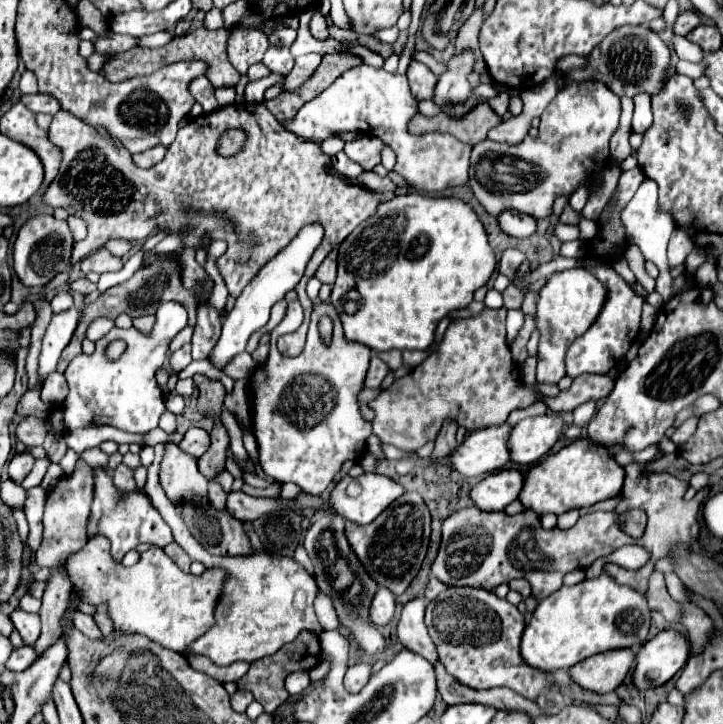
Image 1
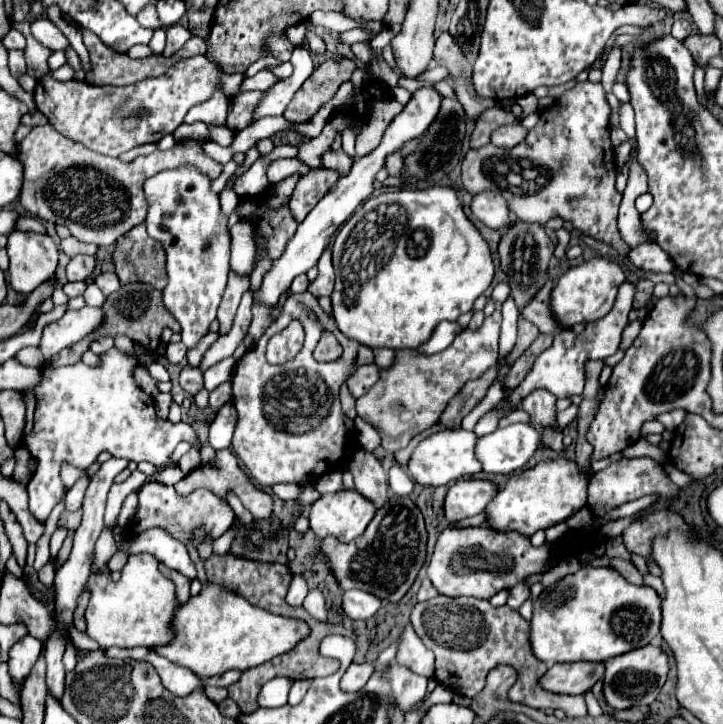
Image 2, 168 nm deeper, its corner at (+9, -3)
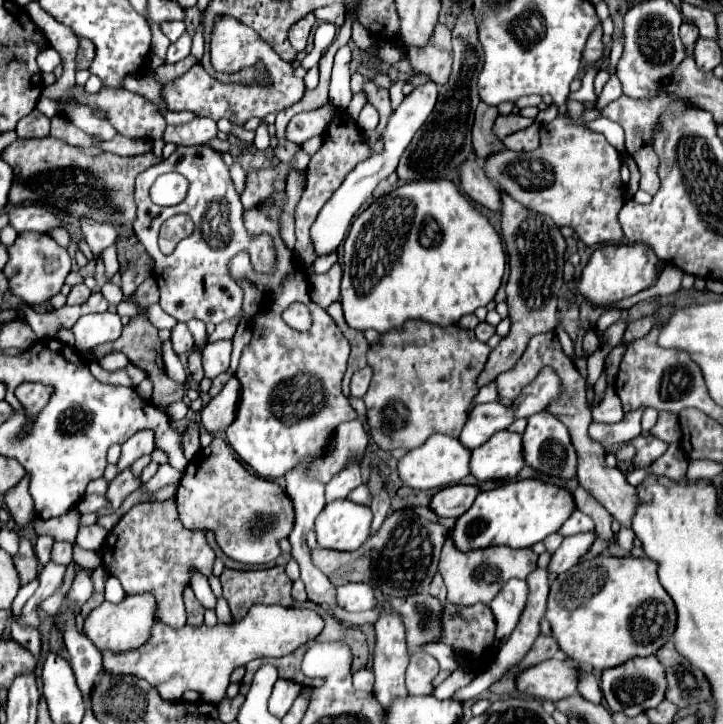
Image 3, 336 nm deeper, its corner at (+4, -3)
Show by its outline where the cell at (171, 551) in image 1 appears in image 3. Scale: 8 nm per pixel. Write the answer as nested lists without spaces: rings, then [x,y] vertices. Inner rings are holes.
[[[187,588],[183,592],[183,598],[185,598],[185,608],[187,608],[187,624],[189,626],[201,626],[203,624],[203,606],[199,606],[199,600],[195,598],[193,590]]]

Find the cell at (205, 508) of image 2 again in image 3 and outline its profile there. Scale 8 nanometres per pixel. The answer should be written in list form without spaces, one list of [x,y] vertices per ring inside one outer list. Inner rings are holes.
[[[175,500],[167,502],[145,502],[137,504],[125,514],[115,530],[111,530],[101,548],[101,560],[105,570],[119,578],[123,590],[127,594],[151,594],[157,602],[155,620],[171,626],[185,626],[185,606],[183,606],[183,590],[191,582],[191,570],[199,570],[205,578],[213,572],[215,552],[205,540],[205,532],[187,530],[177,516]]]

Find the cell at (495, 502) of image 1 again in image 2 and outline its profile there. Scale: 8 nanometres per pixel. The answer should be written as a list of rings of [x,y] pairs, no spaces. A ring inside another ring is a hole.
[[[458,480],[446,494],[446,518],[450,522],[460,522],[484,512],[496,492],[498,484],[494,480]]]

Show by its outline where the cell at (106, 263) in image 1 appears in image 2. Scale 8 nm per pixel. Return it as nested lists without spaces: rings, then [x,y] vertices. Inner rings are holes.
[[[100,272],[98,276],[94,276],[94,282],[104,292],[104,296],[108,296],[108,294],[112,294],[112,292],[116,292],[120,288],[118,276],[114,272]]]

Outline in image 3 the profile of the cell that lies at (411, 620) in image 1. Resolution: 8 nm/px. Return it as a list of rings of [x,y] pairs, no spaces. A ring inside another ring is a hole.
[[[423,650],[415,652],[407,666],[407,692],[409,694],[431,694],[433,678],[439,674],[439,662],[425,654]]]

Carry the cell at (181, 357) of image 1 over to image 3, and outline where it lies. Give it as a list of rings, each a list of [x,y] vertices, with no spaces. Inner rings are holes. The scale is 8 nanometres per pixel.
[[[177,322],[177,326],[173,326],[173,330],[171,330],[171,342],[173,342],[173,350],[177,354],[191,352],[195,348],[193,336],[191,336],[187,324],[183,324],[183,322]]]

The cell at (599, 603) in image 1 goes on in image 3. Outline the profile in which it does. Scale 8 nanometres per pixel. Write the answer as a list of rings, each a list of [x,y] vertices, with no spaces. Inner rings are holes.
[[[635,556],[585,558],[571,570],[567,570],[567,574],[557,576],[551,582],[545,618],[551,624],[553,638],[559,642],[559,648],[571,660],[579,664],[587,662],[599,670],[621,666],[637,656],[655,654],[661,646],[665,646],[673,638],[677,626],[677,610],[671,596],[665,592],[665,588],[657,578],[657,562],[651,558],[635,558]]]

